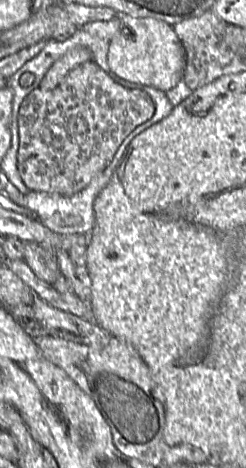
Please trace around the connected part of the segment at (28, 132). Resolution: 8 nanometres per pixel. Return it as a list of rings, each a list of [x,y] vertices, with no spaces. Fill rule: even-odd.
[[[93,61],[71,70],[54,89],[34,89],[22,101],[18,112],[19,147],[17,169],[30,191],[73,196],[83,190],[112,161],[124,139],[155,112],[151,97],[144,91],[123,87]]]

